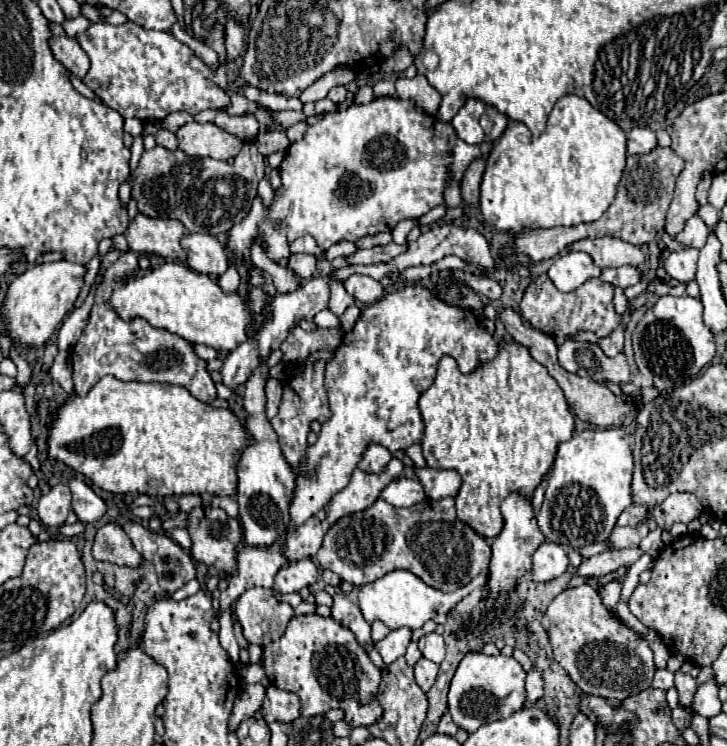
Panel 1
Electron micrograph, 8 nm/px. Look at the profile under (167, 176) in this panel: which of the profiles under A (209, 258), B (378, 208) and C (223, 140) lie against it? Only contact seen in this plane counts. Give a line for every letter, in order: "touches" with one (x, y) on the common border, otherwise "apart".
A: touches (205, 232)
B: touches (240, 220)
C: touches (200, 157)

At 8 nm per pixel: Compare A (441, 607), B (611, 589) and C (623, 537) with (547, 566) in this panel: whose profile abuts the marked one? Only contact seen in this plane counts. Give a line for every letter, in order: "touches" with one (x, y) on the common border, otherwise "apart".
A: apart
B: apart
C: apart

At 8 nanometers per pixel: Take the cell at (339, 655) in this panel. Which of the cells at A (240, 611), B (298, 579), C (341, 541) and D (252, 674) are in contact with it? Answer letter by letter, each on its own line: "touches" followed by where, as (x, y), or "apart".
A: touches (282, 634)
B: apart
C: apart
D: touches (266, 674)

